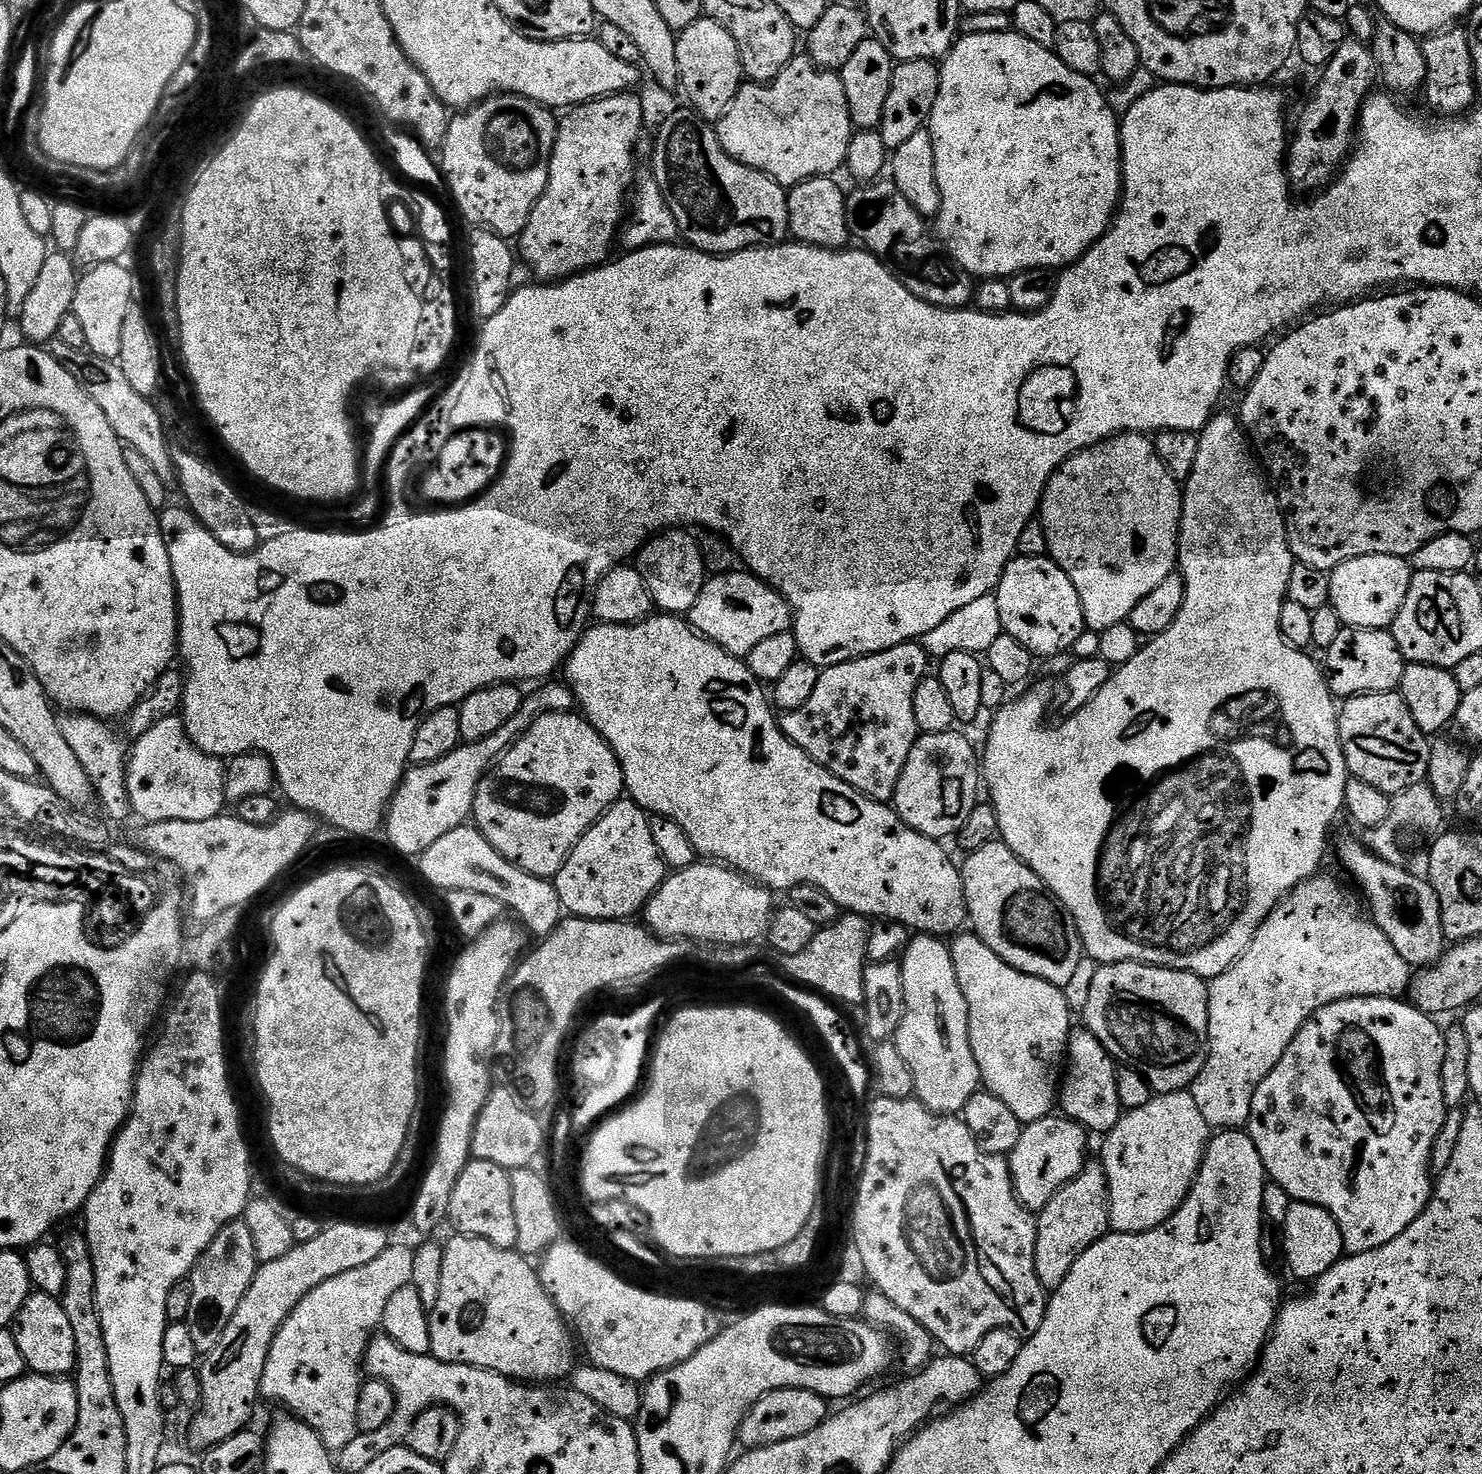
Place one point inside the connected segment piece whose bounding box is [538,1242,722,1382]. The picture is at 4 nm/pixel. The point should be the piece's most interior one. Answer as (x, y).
(627, 1332)

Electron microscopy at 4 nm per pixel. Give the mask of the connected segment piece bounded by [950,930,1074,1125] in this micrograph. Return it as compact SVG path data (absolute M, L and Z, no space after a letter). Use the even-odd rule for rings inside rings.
M971 930L961 931L951 937L950 947L954 974L958 974L958 986L962 986L968 1007L970 1050L974 1050L974 1062L978 1062L983 1087L994 1094L994 1098L999 1098L1014 1113L1014 1118L1020 1120L1021 1125L1033 1124L1053 1115L1058 1104L1058 1085L1062 1079L1065 1048L1074 1027L1065 993L1055 984L1022 974L1002 962L1002 958L998 958L998 954L994 954L994 950L990 950L990 946L986 946L986 942L979 940Z

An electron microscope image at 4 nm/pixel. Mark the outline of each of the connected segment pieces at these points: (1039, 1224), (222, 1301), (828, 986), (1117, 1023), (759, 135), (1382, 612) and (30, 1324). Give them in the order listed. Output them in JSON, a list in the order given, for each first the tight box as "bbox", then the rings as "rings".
[{"bbox":[1036,1159,1109,1290],"rings":[[[1089,1159],[1081,1172],[1062,1190],[1050,1198],[1046,1207],[1038,1213],[1036,1221],[1036,1273],[1045,1290],[1054,1290],[1066,1282],[1070,1266],[1094,1242],[1109,1231],[1108,1222],[1108,1176],[1099,1159]]]},{"bbox":[186,1218,257,1354],"rings":[[[242,1218],[222,1226],[214,1242],[206,1246],[206,1250],[192,1267],[190,1314],[186,1323],[194,1346],[198,1346],[201,1354],[214,1350],[214,1346],[222,1342],[222,1334],[226,1334],[226,1326],[230,1326],[230,1318],[234,1318],[242,1298],[246,1298],[246,1290],[250,1290],[257,1267],[254,1237],[250,1234],[250,1226]]]},{"bbox":[783,914,869,1006],"rings":[[[840,914],[833,924],[828,924],[825,928],[823,925],[817,931],[814,942],[810,942],[806,950],[798,950],[798,954],[783,957],[783,975],[789,981],[821,997],[831,998],[833,1001],[845,1000],[846,1003],[856,1004],[856,1006],[863,1005],[864,970],[868,958],[866,942],[869,927],[869,921],[863,916]]]},{"bbox":[1083,960,1208,1093],"rings":[[[1127,960],[1121,964],[1105,964],[1095,969],[1084,1000],[1083,1027],[1102,1042],[1117,1065],[1132,1068],[1148,1080],[1153,1093],[1183,1092],[1191,1089],[1203,1069],[1208,1042],[1208,984],[1195,976],[1173,968],[1158,968]]]},{"bbox":[714,54,854,190],"rings":[[[807,54],[793,56],[782,74],[766,84],[741,84],[734,102],[726,106],[722,118],[715,121],[714,127],[726,154],[766,174],[772,180],[777,180],[785,190],[791,190],[796,185],[819,176],[831,177],[836,174],[832,172],[841,171],[854,131],[850,106],[846,102],[846,90],[839,75],[829,72],[827,68],[820,68]]]},{"bbox":[1330,554,1414,629],"rings":[[[1370,554],[1350,558],[1332,569],[1330,582],[1330,607],[1338,614],[1341,625],[1350,628],[1391,629],[1402,602],[1410,590],[1414,569],[1403,556]]]},{"bbox":[14,1291,75,1377],"rings":[[[33,1291],[16,1315],[14,1331],[18,1347],[22,1349],[22,1358],[26,1358],[29,1369],[35,1375],[67,1377],[75,1373],[74,1329],[70,1326],[70,1318],[66,1318],[63,1303],[57,1297]]]}]

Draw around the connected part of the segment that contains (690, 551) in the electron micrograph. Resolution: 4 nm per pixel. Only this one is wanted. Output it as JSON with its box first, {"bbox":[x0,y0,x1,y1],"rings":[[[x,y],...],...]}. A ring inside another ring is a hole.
{"bbox":[634,530,704,614],"rings":[[[665,530],[652,537],[640,549],[634,560],[634,567],[642,574],[646,590],[650,590],[653,605],[664,614],[691,613],[698,594],[704,589],[704,556],[700,544],[688,530]]]}

